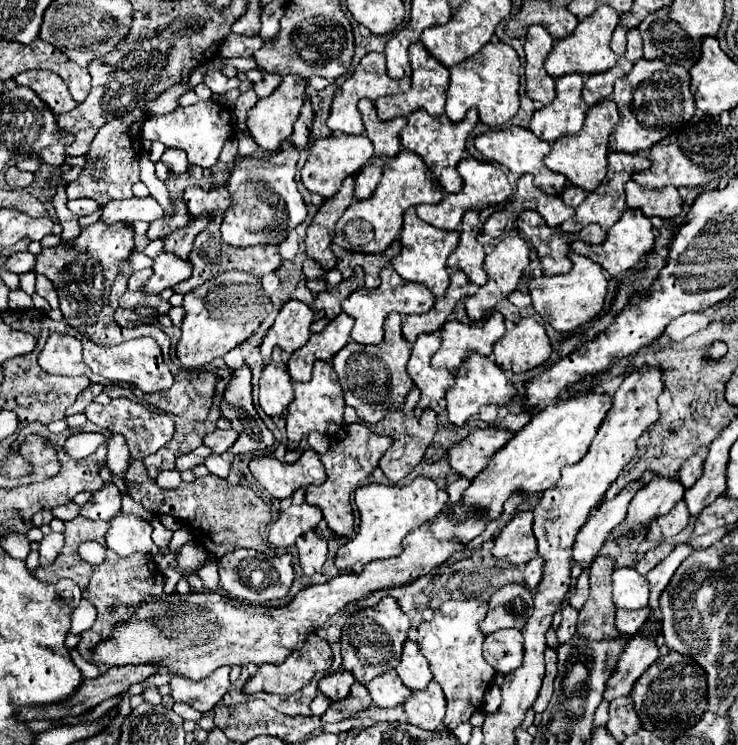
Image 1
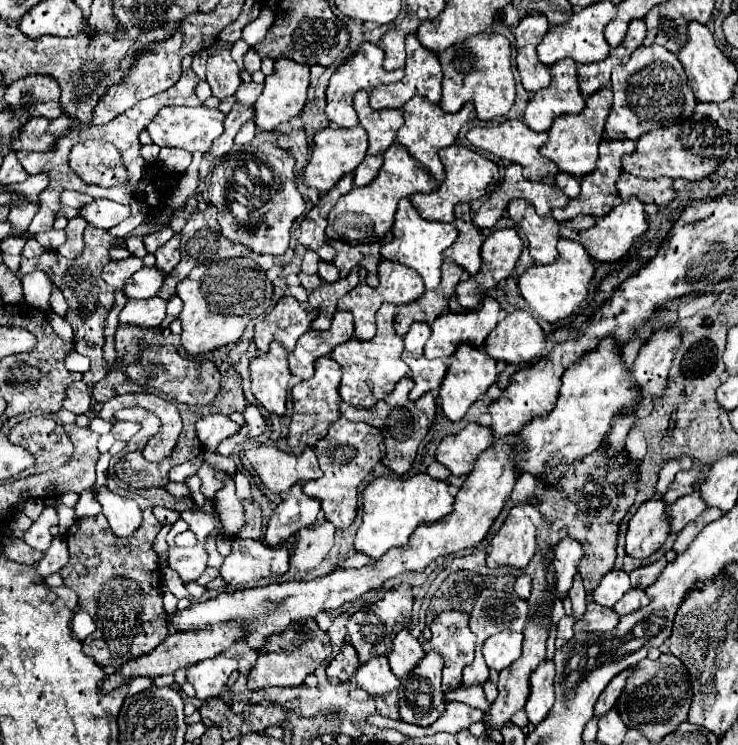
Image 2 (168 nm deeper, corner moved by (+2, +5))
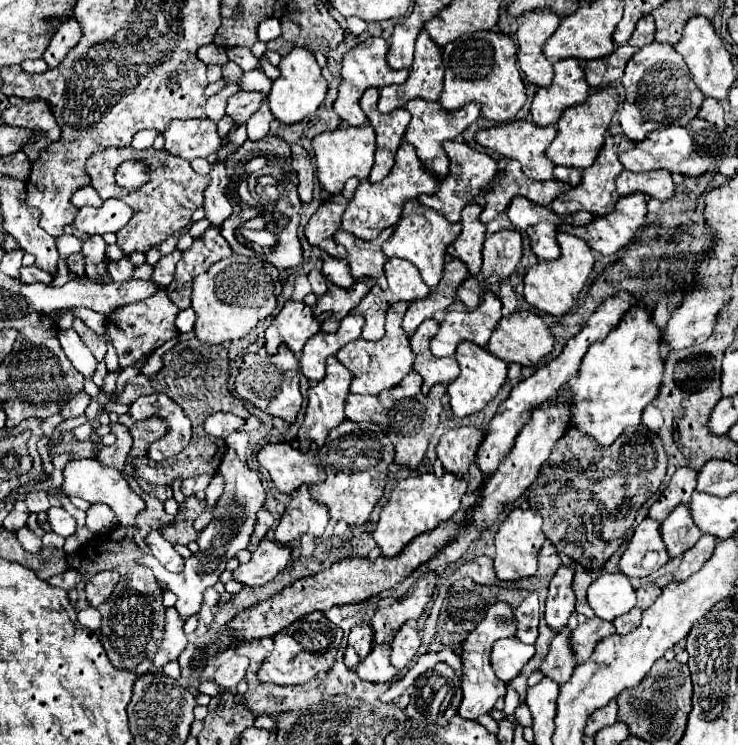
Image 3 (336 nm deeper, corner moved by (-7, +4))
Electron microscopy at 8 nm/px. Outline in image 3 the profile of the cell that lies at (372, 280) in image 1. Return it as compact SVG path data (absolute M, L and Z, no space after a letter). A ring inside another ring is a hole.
M340 230L340 232L336 232L336 242L346 248L348 266L350 266L350 272L354 278L370 276L370 278L376 278L382 288L386 288L386 280L384 280L386 256L380 250L380 246L384 242L382 236L378 236L372 242L364 242L364 240L358 240L356 236L350 236Z

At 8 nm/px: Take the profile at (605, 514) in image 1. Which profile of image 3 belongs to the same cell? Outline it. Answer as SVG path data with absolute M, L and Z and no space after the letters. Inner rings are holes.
M572 560L570 564L562 564L558 572L554 574L550 588L548 588L548 598L546 598L546 622L550 628L556 632L566 626L570 614L574 612L576 606L576 596L572 590L572 580L574 580L574 566L576 562Z

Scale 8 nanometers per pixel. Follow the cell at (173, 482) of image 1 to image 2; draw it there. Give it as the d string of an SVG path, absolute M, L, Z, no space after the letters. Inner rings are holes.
M170 481L165 486L165 489L177 499L183 500L190 498L189 489L184 483L175 483Z

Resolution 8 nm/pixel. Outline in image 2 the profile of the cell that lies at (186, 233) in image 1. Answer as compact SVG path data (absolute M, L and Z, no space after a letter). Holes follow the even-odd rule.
M175 235L171 241L167 241L167 243L155 253L155 257L157 257L155 267L157 267L159 271L169 273L169 271L179 263L179 251L173 251L173 249L177 249L177 247L179 247L179 235Z

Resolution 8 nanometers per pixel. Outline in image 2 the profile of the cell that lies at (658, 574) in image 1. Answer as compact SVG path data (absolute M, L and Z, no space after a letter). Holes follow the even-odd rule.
M631 589L629 593L625 593L623 595L623 599L613 607L613 611L617 611L617 615L629 615L629 613L633 613L633 611L637 611L637 609L641 609L641 607L645 607L645 605L649 605L649 597L647 597L647 593L643 593L643 591L635 591L635 589Z

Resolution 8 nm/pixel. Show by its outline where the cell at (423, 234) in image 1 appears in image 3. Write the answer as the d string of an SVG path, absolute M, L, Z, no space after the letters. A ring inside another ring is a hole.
M408 200L402 212L402 218L396 224L394 234L382 244L382 252L388 258L404 258L412 262L420 270L422 280L434 290L442 278L442 270L446 264L446 248L458 238L458 234L460 234L458 222L452 224L440 212L434 212L422 206L418 200Z

